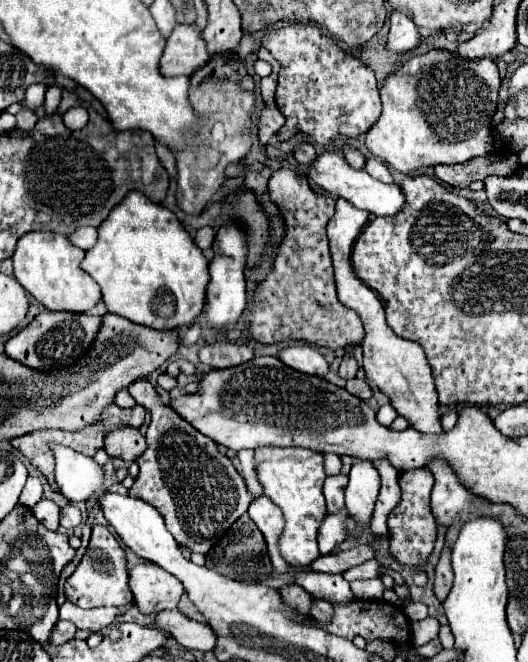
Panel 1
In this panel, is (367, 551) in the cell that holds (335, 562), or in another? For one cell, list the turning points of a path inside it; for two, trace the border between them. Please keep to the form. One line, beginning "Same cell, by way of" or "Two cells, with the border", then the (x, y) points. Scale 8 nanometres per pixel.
Same cell, by way of (354, 560)

